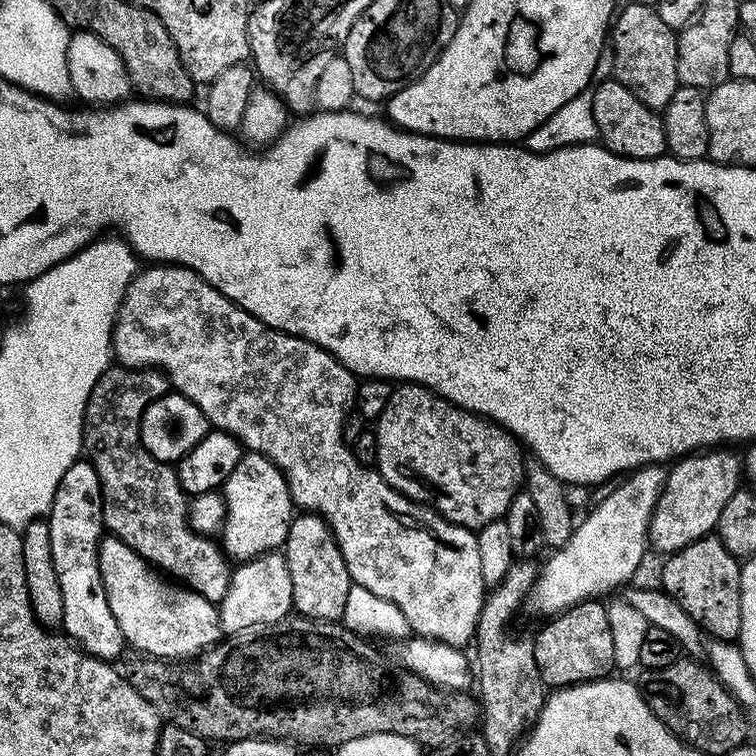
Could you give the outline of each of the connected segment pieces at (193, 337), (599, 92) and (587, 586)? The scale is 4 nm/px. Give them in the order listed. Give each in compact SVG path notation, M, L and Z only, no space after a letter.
M148 266L145 272L144 269L137 271L122 298L120 313L116 315L116 327L112 330L112 354L125 368L160 369L167 375L175 391L200 407L202 414L213 429L229 432L249 452L261 452L263 456L270 457L280 467L286 478L293 505L304 512L314 512L318 516L323 516L324 521L330 526L342 550L342 558L346 562L352 583L370 590L370 594L378 594L378 598L386 598L386 602L394 602L394 606L398 606L398 610L406 614L406 622L410 622L412 631L417 637L434 640L438 644L449 644L452 648L459 649L463 649L464 644L473 643L486 595L476 532L473 529L452 524L435 510L425 510L418 506L417 501L410 500L402 493L393 490L382 479L375 467L359 464L351 447L345 444L342 438L342 422L350 405L355 401L358 383L357 377L346 365L338 363L329 352L322 350L313 340L304 340L301 336L292 336L289 332L279 332L266 322L254 318L246 310L239 308L233 300L226 298L226 294L222 294L216 285L206 282L192 269L183 266Z
M607 78L600 85L595 85L596 93L591 93L592 121L596 123L596 134L599 143L609 148L614 154L625 156L631 160L653 160L668 152L664 117L657 109L646 106L646 102L638 102L626 86L622 86L615 78Z
M645 466L621 479L621 484L581 524L579 521L573 527L570 542L555 549L552 557L539 565L536 582L526 597L527 607L551 618L584 600L604 598L615 588L623 589L639 570L644 551L649 551L648 523L664 490L665 475L663 467Z

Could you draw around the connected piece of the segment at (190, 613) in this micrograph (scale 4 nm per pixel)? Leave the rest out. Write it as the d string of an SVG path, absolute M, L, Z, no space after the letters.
M108 534L101 539L96 564L110 602L110 614L114 614L114 622L118 622L125 641L135 651L161 658L194 658L221 639L217 605L165 578L117 536Z

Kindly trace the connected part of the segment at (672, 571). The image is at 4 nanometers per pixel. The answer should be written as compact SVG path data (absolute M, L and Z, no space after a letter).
M709 534L690 542L667 557L660 568L659 587L664 589L690 618L716 642L736 642L742 630L742 602L740 601L741 561L722 546L720 537Z

